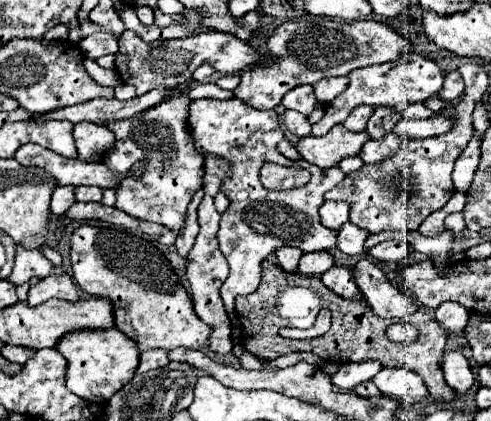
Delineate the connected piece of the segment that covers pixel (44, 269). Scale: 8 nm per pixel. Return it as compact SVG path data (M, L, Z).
M17 245L17 253L15 253L15 265L13 265L13 271L11 275L7 277L9 283L13 285L21 285L21 283L27 283L31 277L47 277L47 275L53 275L53 273L63 273L63 267L53 267L45 257L43 253L39 253L37 249L29 251L21 245Z

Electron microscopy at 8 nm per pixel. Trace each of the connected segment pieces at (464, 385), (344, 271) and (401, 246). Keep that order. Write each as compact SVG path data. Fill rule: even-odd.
M449 351L443 355L443 363L441 369L445 373L445 381L451 389L465 393L467 389L473 387L475 379L473 379L473 371L469 367L469 361L463 353L459 351Z
M335 265L321 279L331 291L335 291L343 297L357 297L357 293L359 293L359 287L355 285L353 277L353 267Z
M385 241L385 243L379 243L371 249L371 257L375 261L401 261L407 256L407 253L412 251L412 247L409 247L407 243Z

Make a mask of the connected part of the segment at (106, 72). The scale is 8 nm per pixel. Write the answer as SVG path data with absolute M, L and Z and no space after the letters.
M83 59L83 63L85 63L87 73L89 73L97 83L101 83L101 85L111 85L111 87L115 87L117 83L121 83L119 73L117 73L115 69L103 69L103 67L99 67L97 61L93 61L93 59Z

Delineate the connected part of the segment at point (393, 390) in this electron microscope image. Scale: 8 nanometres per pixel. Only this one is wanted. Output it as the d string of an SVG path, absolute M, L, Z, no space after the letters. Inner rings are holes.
M383 367L375 375L375 385L383 395L403 399L411 405L421 401L427 395L427 387L423 379L407 367L391 367L391 369Z

